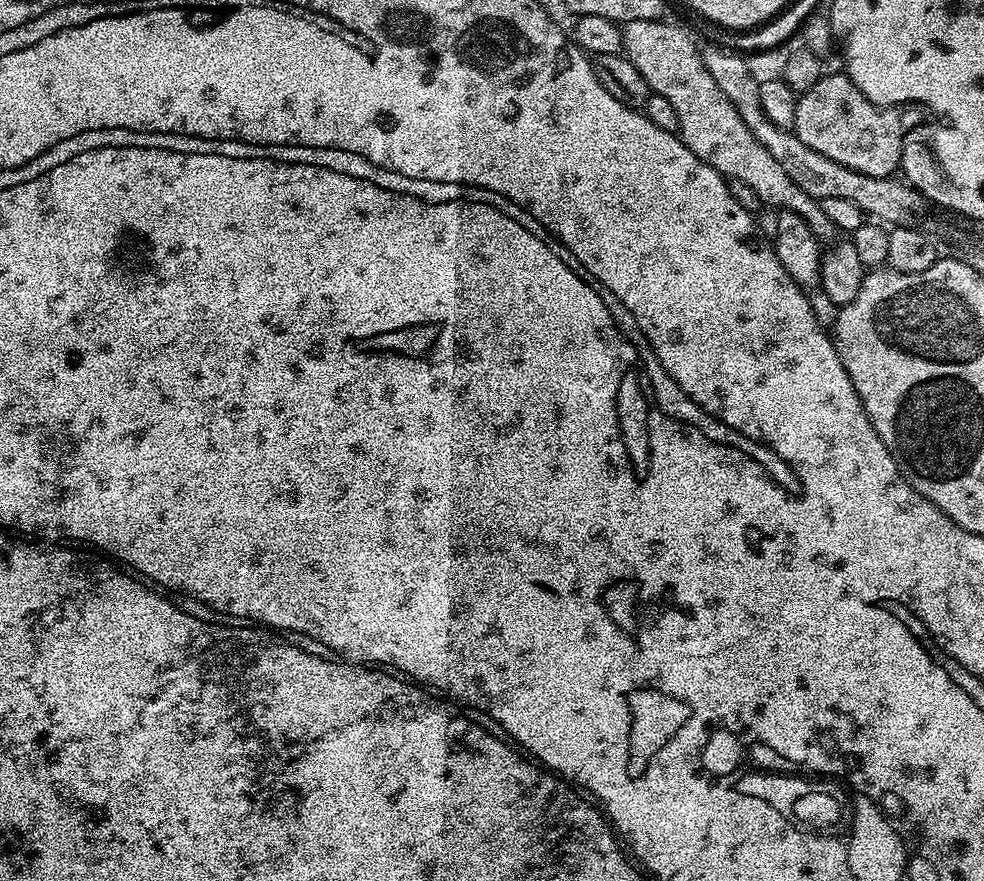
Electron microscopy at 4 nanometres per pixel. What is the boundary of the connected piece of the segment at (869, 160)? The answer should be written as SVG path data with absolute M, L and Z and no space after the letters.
M825 74L796 101L794 131L810 150L871 176L892 176L901 167L906 135L895 107L871 104L846 74Z

